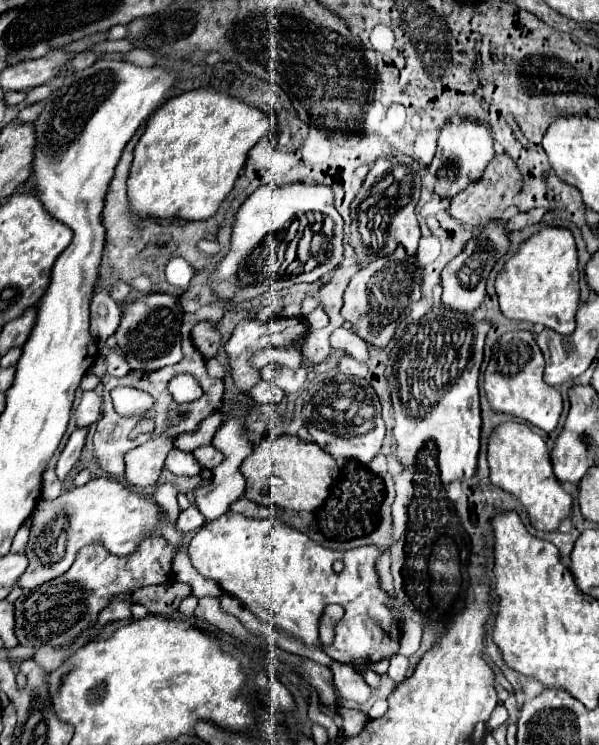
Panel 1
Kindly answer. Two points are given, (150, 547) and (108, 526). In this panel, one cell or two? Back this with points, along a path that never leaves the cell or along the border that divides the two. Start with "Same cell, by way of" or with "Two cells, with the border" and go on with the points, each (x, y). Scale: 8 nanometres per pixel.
Two cells, with the border (78, 552), (87, 544), (100, 542), (110, 553), (117, 556), (126, 556), (136, 551), (146, 537), (162, 536), (174, 550), (172, 561), (174, 579)

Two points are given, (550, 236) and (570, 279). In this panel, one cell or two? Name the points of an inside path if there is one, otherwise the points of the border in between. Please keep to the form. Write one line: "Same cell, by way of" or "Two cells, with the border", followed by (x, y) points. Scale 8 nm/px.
Same cell, by way of (555, 245), (564, 277)

